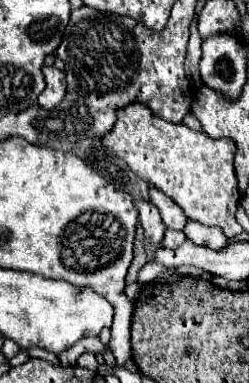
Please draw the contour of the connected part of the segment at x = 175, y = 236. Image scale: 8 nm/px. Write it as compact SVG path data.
M166 229L164 233L164 239L162 239L162 245L168 247L168 249L174 249L178 247L182 241L186 239L186 235L182 231L174 231L174 229Z

